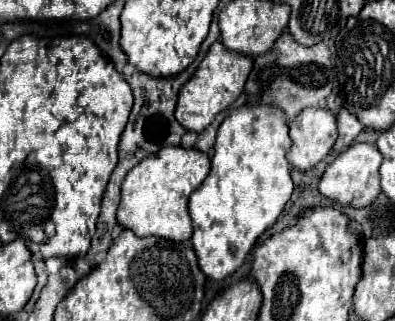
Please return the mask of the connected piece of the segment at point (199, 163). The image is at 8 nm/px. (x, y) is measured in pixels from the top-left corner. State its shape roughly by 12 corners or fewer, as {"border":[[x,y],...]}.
{"border":[[162,147],[124,179],[116,219],[138,237],[192,237],[188,197],[210,171]]}

